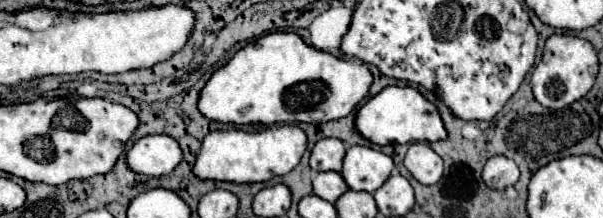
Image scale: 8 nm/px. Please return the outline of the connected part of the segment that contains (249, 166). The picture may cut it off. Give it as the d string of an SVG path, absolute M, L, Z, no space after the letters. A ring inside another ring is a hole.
M279 125L257 133L247 133L241 129L213 131L203 139L203 147L195 157L195 167L191 171L195 171L199 179L229 183L263 183L293 171L301 161L305 149L307 137L297 125Z

